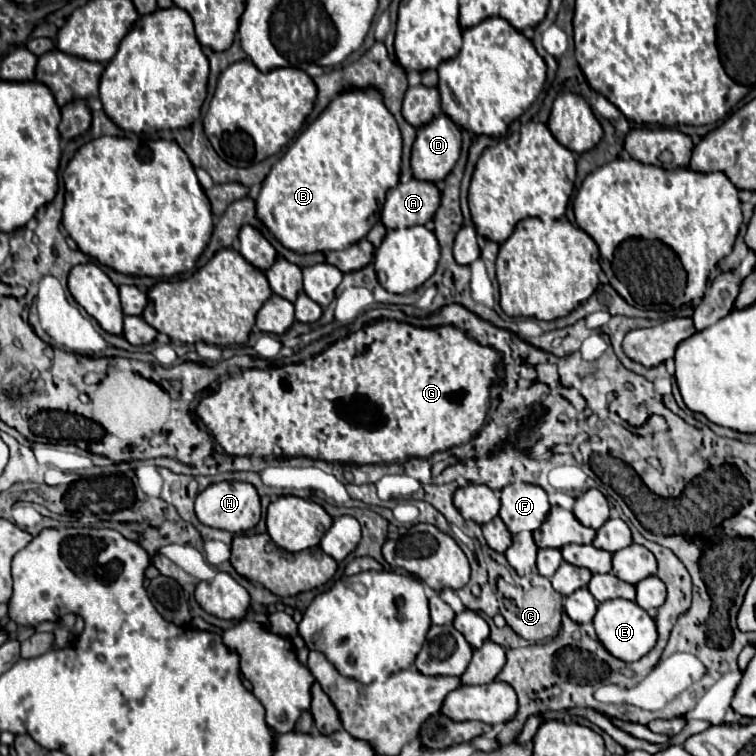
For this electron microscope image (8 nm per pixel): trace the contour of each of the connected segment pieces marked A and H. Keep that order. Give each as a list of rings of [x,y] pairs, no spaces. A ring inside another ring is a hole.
[[[409,179],[387,193],[387,201],[381,209],[381,221],[387,229],[425,225],[435,215],[437,205],[439,189],[435,183]]]
[[[243,481],[213,483],[197,495],[195,513],[197,513],[197,519],[207,527],[215,527],[215,529],[231,531],[231,533],[245,533],[251,527],[255,527],[261,519],[259,493],[251,483],[243,483]]]

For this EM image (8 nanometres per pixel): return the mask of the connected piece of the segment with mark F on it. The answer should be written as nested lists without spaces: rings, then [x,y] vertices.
[[[511,483],[501,489],[499,517],[511,533],[535,531],[549,513],[549,501],[543,487],[533,483]]]

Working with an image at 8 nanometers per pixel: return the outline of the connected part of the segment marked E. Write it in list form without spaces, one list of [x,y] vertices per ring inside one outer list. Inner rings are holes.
[[[611,599],[611,601],[603,601],[597,607],[595,619],[593,619],[595,631],[599,641],[605,645],[605,649],[621,659],[621,661],[637,661],[641,659],[645,653],[649,653],[657,641],[657,629],[655,629],[655,621],[645,613],[645,609],[641,609],[635,601],[627,601],[627,599]]]

